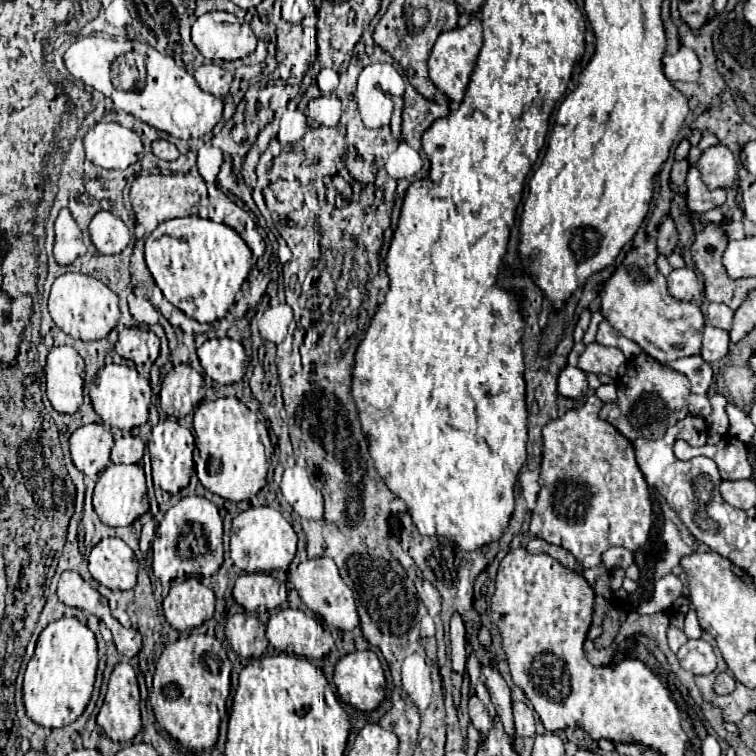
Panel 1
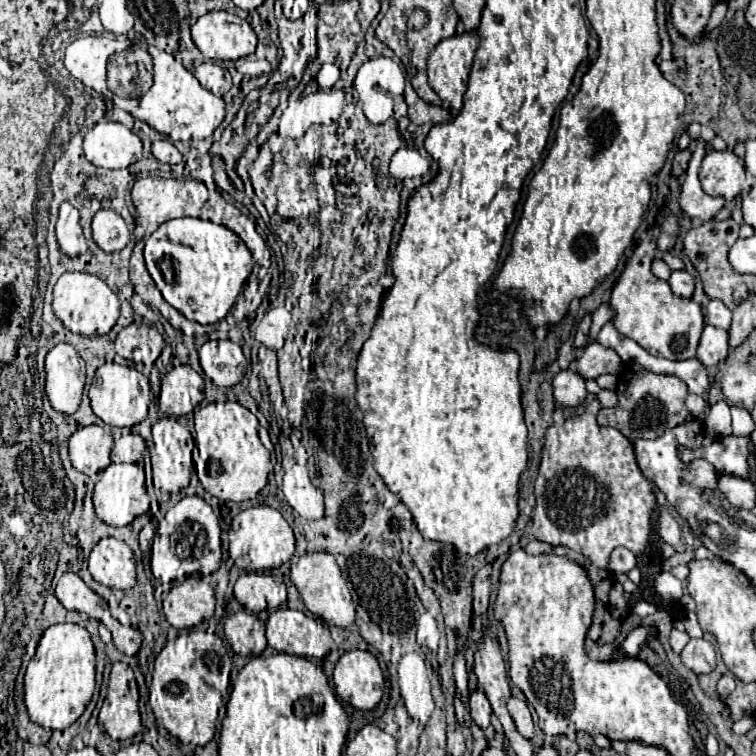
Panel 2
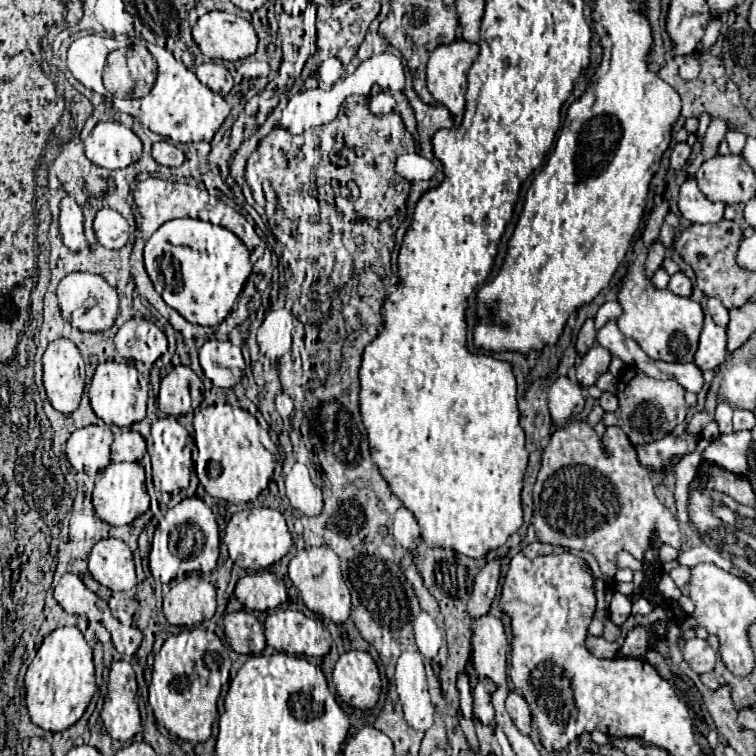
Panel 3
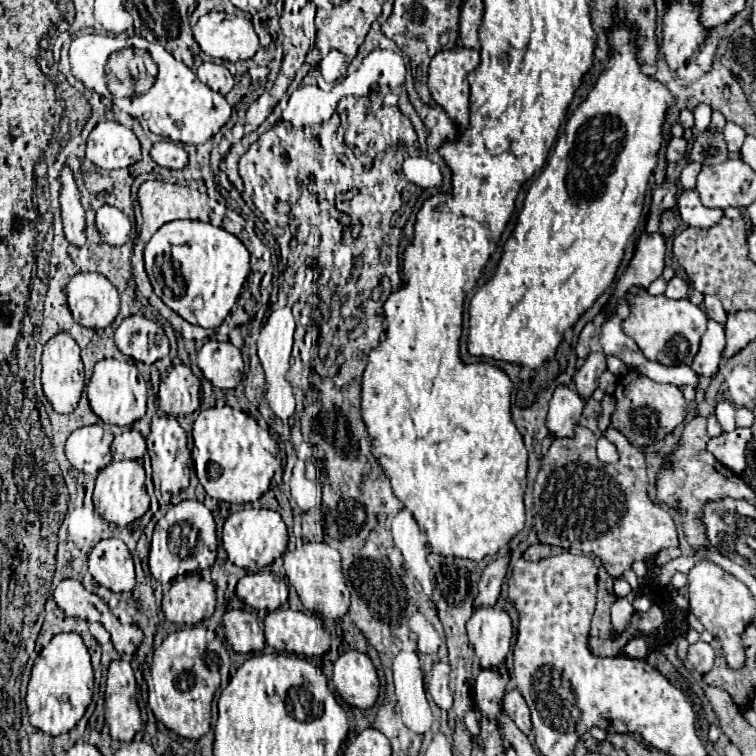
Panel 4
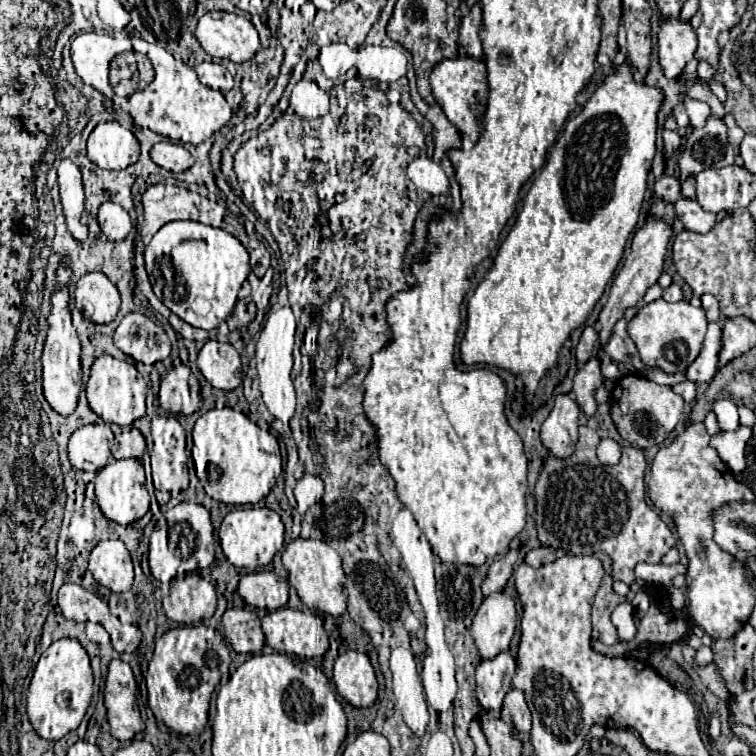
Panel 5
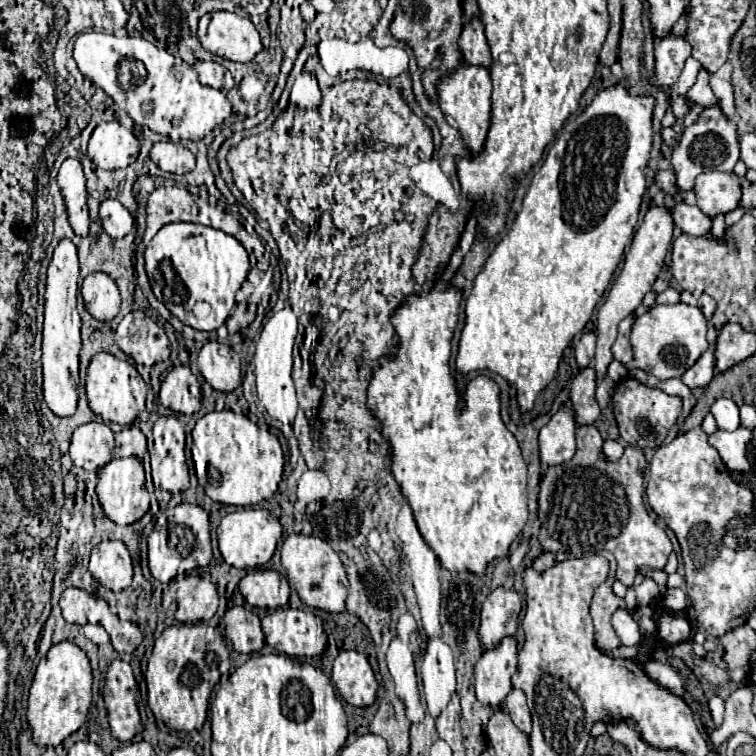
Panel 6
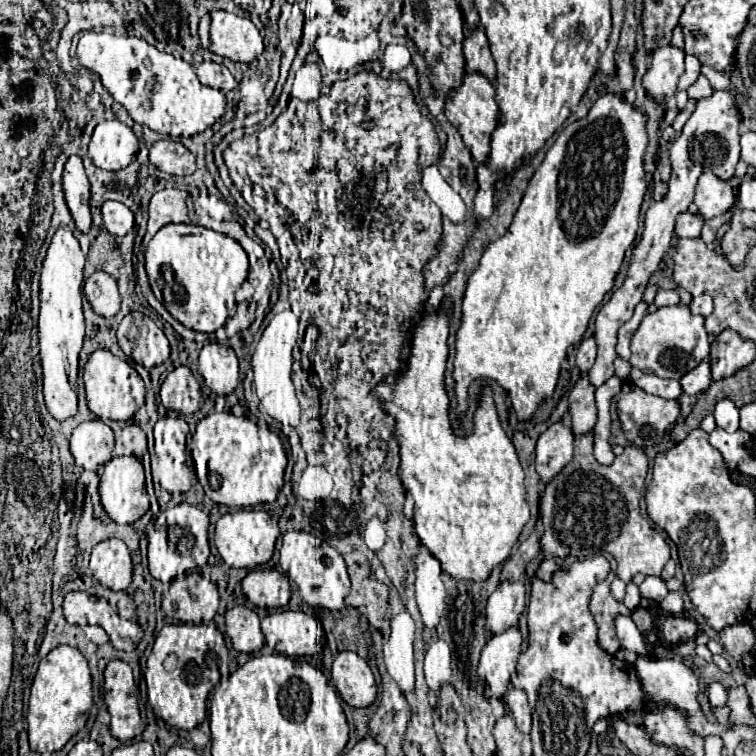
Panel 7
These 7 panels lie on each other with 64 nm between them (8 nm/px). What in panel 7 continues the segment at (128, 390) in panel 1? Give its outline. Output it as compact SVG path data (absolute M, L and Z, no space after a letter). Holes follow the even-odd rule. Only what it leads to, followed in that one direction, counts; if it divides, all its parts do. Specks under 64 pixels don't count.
M94 350L84 366L84 384L88 408L102 420L130 420L144 404L144 382L138 372L122 358L108 350Z

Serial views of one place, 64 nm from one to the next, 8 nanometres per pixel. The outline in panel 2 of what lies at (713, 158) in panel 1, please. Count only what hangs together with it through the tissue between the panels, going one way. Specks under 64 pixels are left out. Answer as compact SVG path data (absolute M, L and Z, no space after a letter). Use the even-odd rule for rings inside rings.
M730 150L706 154L700 166L702 190L710 196L722 196L726 202L746 196L750 184L746 180L744 162Z

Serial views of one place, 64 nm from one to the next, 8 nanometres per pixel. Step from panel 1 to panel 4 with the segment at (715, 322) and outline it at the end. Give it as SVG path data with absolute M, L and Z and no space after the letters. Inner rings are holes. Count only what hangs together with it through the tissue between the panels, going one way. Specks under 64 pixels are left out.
M706 294L706 296L704 296L704 306L706 306L706 314L708 314L710 320L714 320L714 322L718 322L718 324L724 324L726 312L724 312L718 296L708 296L708 294Z

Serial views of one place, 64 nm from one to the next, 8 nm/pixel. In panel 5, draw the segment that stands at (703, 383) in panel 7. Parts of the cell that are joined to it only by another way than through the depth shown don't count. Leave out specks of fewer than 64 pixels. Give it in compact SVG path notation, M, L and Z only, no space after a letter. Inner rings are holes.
M710 322L708 332L706 332L706 340L704 340L704 348L702 348L700 356L688 366L686 380L698 384L698 382L710 382L714 378L716 368L718 368L718 352L722 346L720 336L722 336L720 324Z

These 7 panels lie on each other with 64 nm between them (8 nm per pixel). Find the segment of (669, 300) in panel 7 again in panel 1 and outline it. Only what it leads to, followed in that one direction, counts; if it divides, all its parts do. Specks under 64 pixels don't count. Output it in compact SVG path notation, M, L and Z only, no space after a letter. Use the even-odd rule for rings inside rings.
M680 268L672 270L668 276L668 292L676 300L696 300L698 298L698 278L692 270Z

